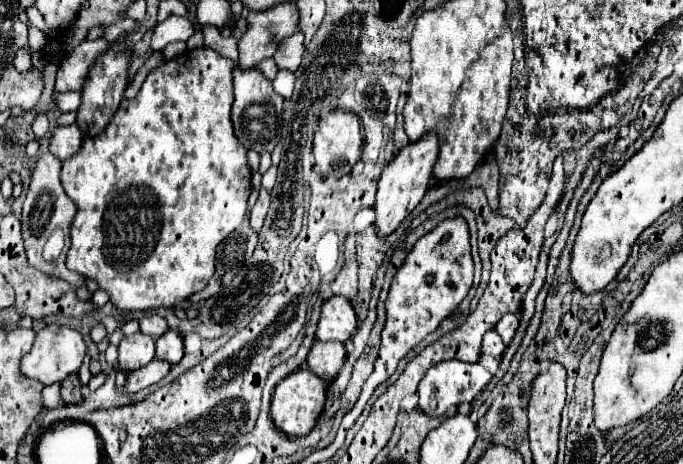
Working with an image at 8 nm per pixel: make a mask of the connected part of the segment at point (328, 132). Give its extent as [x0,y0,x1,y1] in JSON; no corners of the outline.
[312,108,362,176]

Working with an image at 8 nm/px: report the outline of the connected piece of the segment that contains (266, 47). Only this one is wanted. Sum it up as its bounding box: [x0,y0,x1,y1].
[238,2,298,70]

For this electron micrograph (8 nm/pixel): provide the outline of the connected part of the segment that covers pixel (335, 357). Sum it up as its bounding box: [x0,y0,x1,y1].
[308,340,346,382]

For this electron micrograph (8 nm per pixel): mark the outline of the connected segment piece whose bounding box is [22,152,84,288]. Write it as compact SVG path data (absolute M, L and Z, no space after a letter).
M42 152L36 158L36 164L30 172L30 186L28 186L28 194L26 194L24 210L22 210L22 238L28 252L28 262L38 270L50 276L60 276L70 286L80 288L84 286L84 276L76 272L68 272L64 264L66 252L70 248L70 222L74 214L76 214L76 206L66 196L60 184L60 160L52 152Z

